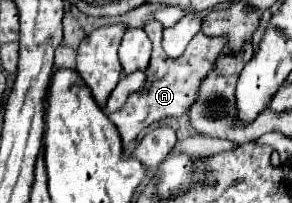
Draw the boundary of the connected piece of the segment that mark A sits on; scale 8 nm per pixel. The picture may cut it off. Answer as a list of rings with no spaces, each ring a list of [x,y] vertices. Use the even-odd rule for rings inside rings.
[[[157,20],[145,22],[143,30],[147,32],[149,40],[153,42],[153,56],[151,56],[151,64],[145,70],[147,82],[141,90],[129,94],[127,102],[123,104],[123,108],[119,108],[117,112],[109,114],[109,120],[117,126],[121,138],[123,138],[123,146],[129,146],[129,142],[133,142],[139,132],[147,126],[151,126],[153,122],[159,122],[163,118],[179,118],[185,112],[189,112],[189,108],[197,102],[197,94],[199,94],[199,86],[203,82],[203,78],[213,70],[217,58],[221,56],[227,40],[225,38],[209,38],[203,32],[199,32],[195,36],[195,40],[189,42],[187,50],[183,52],[183,56],[179,58],[171,58],[163,52],[161,48],[161,36],[163,36],[163,26]]]

